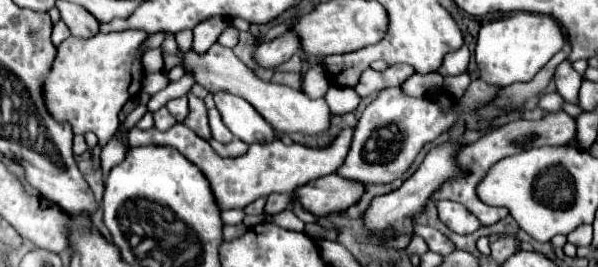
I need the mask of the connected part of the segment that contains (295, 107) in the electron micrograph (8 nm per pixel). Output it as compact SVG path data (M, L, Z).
M214 43L206 53L194 53L192 49L182 53L182 63L184 71L194 77L198 85L208 89L210 93L230 93L236 97L242 97L248 101L278 133L302 133L302 135L322 135L330 129L330 109L324 99L308 99L302 91L278 85L278 83L268 83L258 79L252 69L248 69L234 53L232 49L220 47Z

